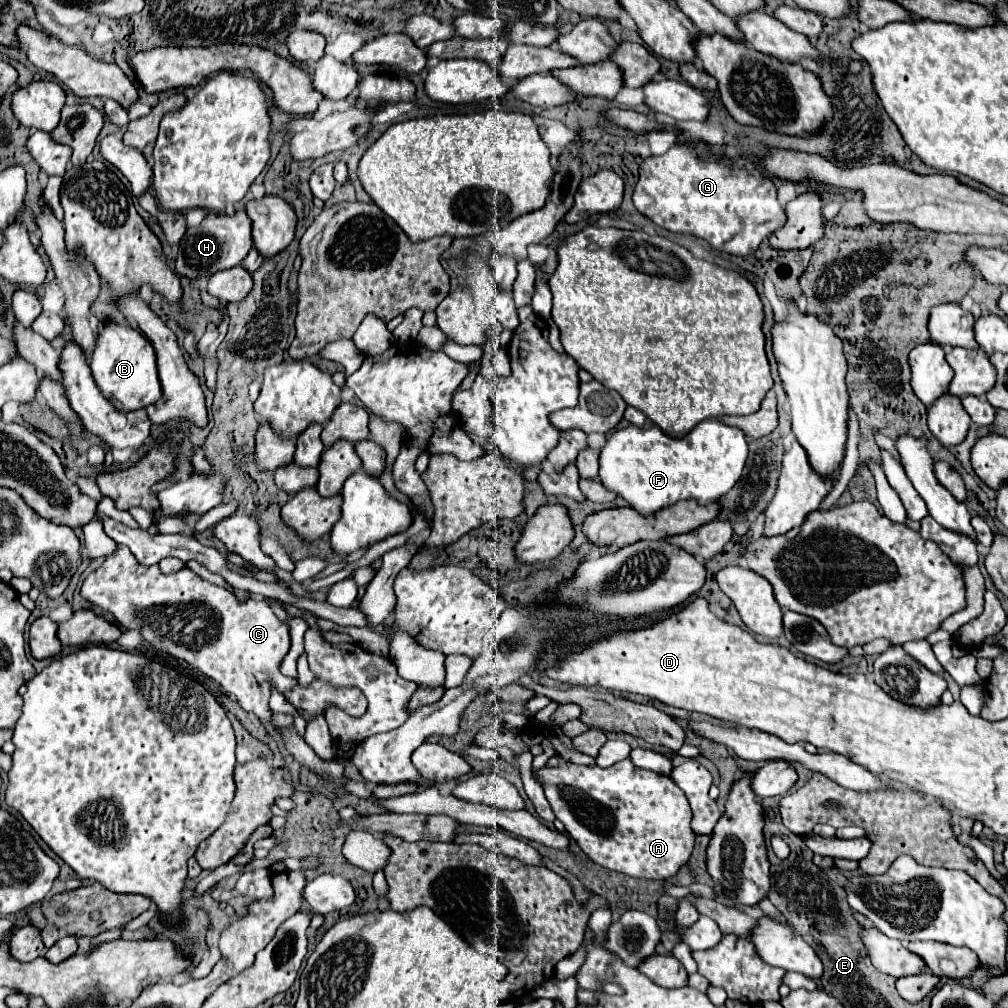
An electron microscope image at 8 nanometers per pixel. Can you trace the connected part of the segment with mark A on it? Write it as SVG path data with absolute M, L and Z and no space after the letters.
M630 759L618 761L608 769L562 763L558 767L542 767L538 777L544 783L544 793L554 815L564 823L570 839L574 839L594 863L630 877L664 881L676 875L688 861L694 847L694 831L690 827L692 811L684 791L678 789L670 777L638 769Z

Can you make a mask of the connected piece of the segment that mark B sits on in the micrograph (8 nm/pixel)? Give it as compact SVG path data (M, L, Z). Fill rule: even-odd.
M118 323L102 325L98 335L98 345L92 353L90 369L100 393L118 411L128 413L128 411L144 409L150 403L156 403L158 399L162 399L162 385L158 381L154 349L152 345L148 345L148 339L132 327L124 327Z

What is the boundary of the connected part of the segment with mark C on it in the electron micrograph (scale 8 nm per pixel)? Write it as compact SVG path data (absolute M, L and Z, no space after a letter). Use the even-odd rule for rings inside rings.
M120 545L84 579L80 593L92 605L110 611L120 627L138 629L156 651L186 661L206 677L214 679L226 693L234 695L244 711L254 713L262 725L272 727L280 735L284 749L300 763L300 767L318 775L318 779L326 783L334 801L348 795L348 779L344 775L344 763L348 757L322 761L300 737L296 725L276 727L272 723L272 709L268 707L272 691L284 695L296 685L296 681L280 673L280 661L290 649L290 635L288 627L278 621L268 603L258 599L240 601L234 593L204 581L190 569L164 575L158 565L144 567L136 557L132 557L132 551L126 545ZM196 633L204 633L204 643L180 643L186 635Z

